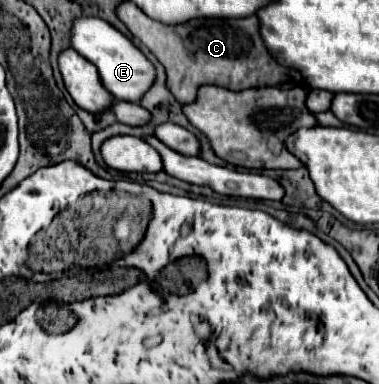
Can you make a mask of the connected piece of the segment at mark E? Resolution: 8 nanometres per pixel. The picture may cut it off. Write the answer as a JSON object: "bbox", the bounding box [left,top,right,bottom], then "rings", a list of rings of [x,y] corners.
{"bbox":[70,16,154,102],"rings":[[[94,16],[76,18],[72,22],[70,40],[72,40],[72,48],[98,68],[98,74],[100,74],[100,80],[102,80],[104,88],[116,100],[138,102],[142,98],[142,94],[152,86],[154,66],[148,62],[148,58],[122,32],[118,32],[106,20],[94,18]]]}

